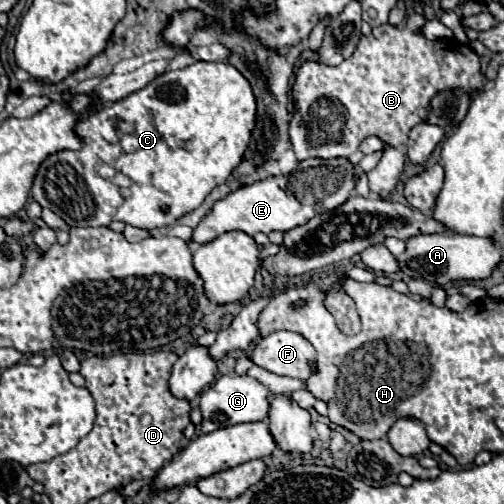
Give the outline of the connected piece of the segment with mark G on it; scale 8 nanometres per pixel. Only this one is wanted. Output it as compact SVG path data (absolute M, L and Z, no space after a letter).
M220 375L202 395L200 395L200 409L202 409L202 431L212 433L222 427L238 425L238 423L254 423L264 421L268 417L268 389L248 375Z

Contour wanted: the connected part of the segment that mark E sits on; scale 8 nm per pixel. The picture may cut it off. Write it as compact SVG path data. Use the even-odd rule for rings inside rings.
M306 159L300 161L298 167L300 169L292 171L290 175L262 179L258 183L240 187L224 199L216 201L212 211L194 229L192 241L200 245L210 243L210 239L216 239L226 231L244 231L248 235L258 231L266 235L270 231L284 233L304 225L314 215L336 209L350 197L350 191L354 189L354 165L348 159Z

